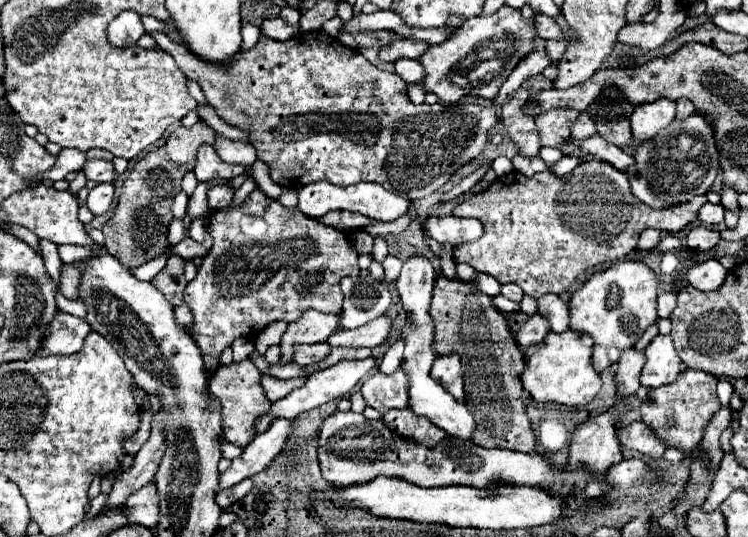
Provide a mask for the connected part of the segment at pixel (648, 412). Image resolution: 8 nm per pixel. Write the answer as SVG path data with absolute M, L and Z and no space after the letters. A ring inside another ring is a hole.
M696 369L680 371L674 383L648 391L648 395L640 403L642 421L666 447L682 449L686 453L684 459L688 459L702 439L702 429L706 421L710 421L710 417L722 407L716 397L716 383L718 379L710 377L710 373L702 373Z

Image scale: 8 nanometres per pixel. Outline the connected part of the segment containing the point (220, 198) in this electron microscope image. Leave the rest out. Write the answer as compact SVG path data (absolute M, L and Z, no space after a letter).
M214 185L208 191L208 204L211 209L220 209L231 204L233 190L226 185Z

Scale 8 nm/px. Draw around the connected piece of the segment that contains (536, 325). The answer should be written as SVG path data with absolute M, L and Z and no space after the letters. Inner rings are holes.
M532 315L522 327L518 333L514 333L514 341L518 343L518 347L524 351L528 349L530 345L536 345L540 343L546 333L550 331L550 325L546 325L546 319L544 317L538 317L538 315Z

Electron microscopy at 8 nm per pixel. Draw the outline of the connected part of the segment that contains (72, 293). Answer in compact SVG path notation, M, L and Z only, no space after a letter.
M66 267L60 275L60 291L66 299L72 299L72 301L80 301L78 297L78 287L80 287L80 281L82 281L82 273L76 269L76 267Z

